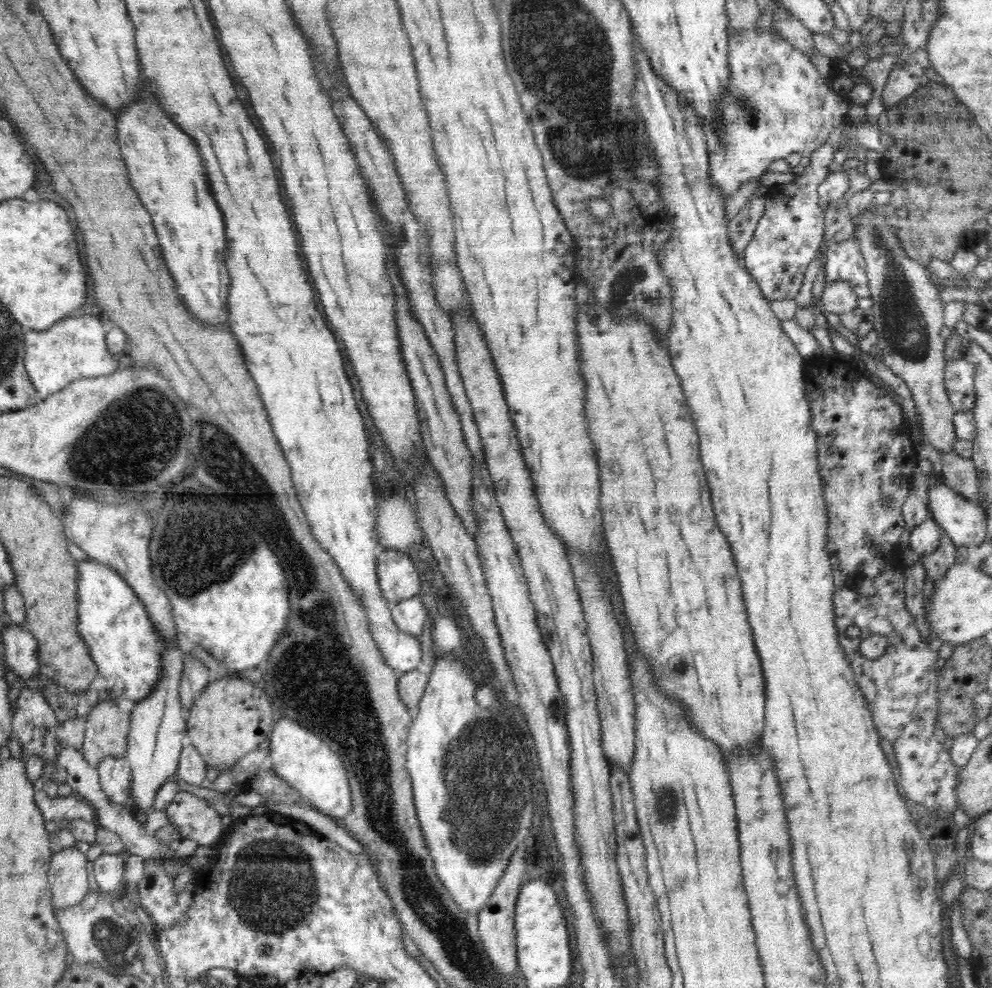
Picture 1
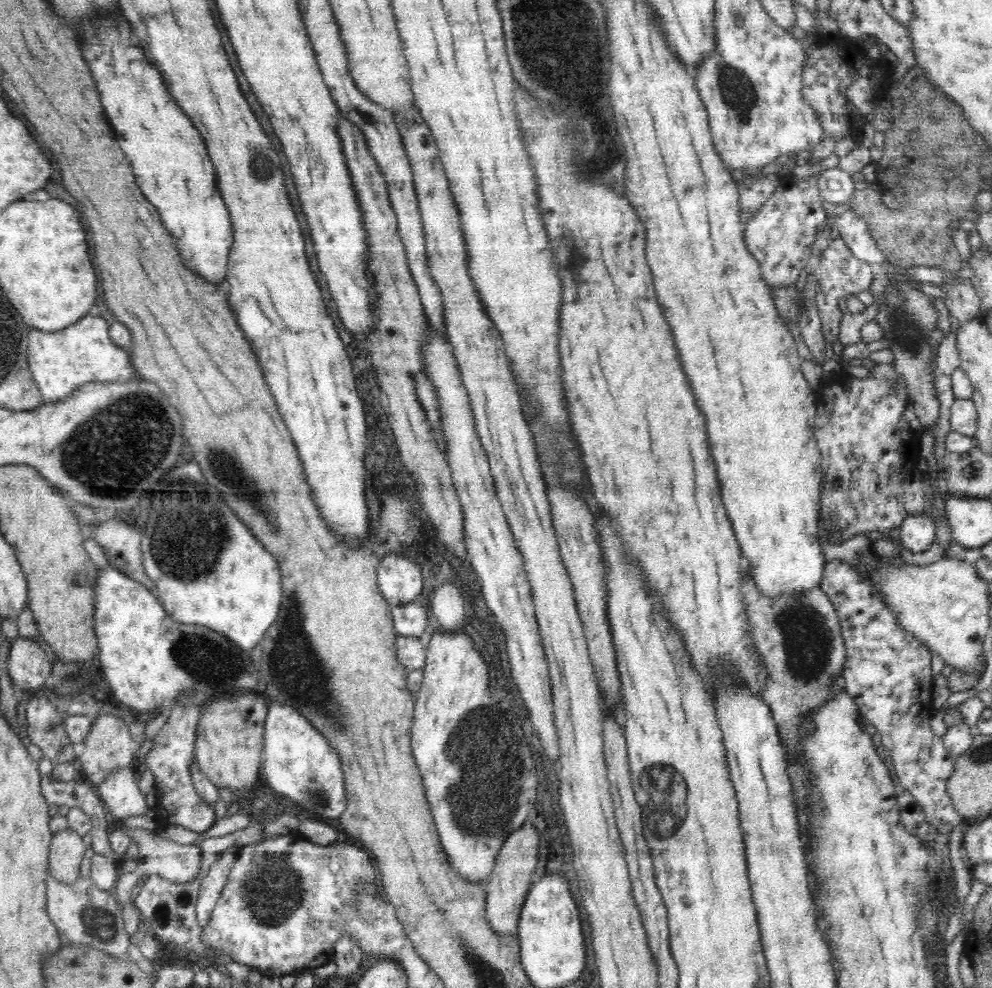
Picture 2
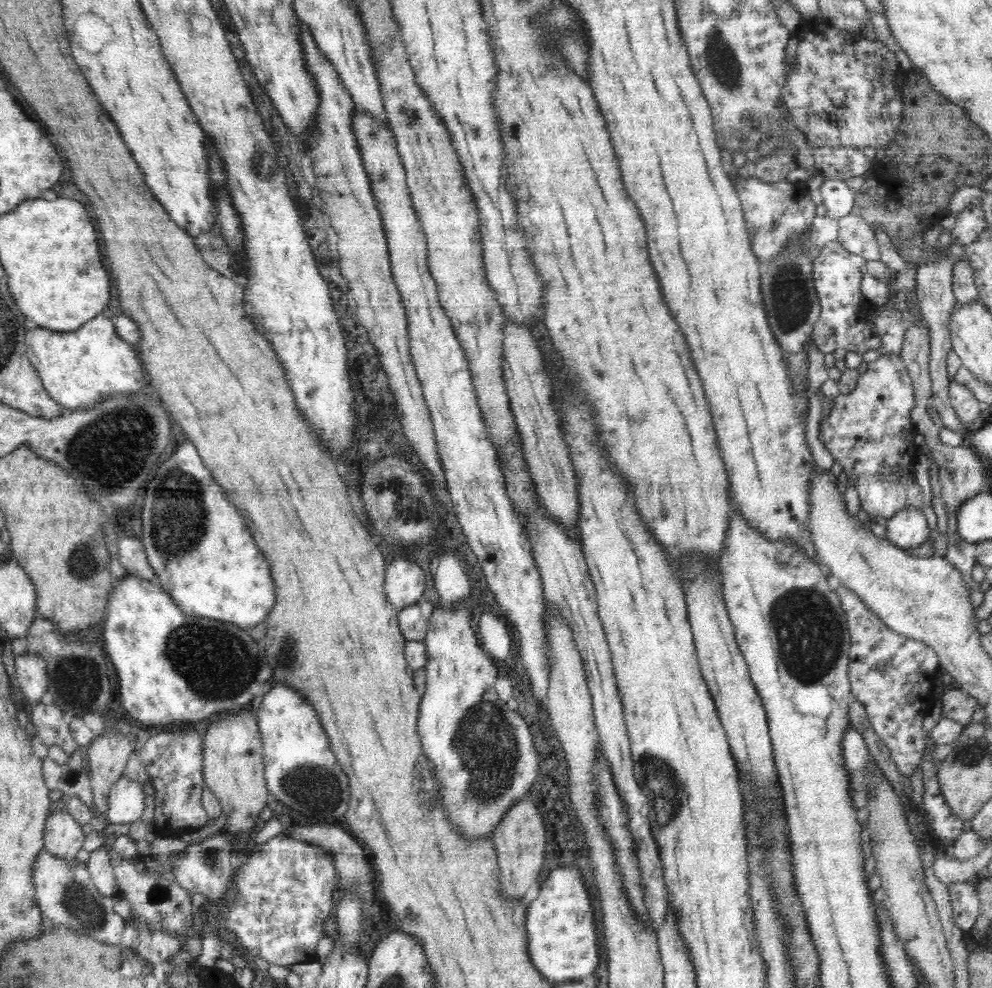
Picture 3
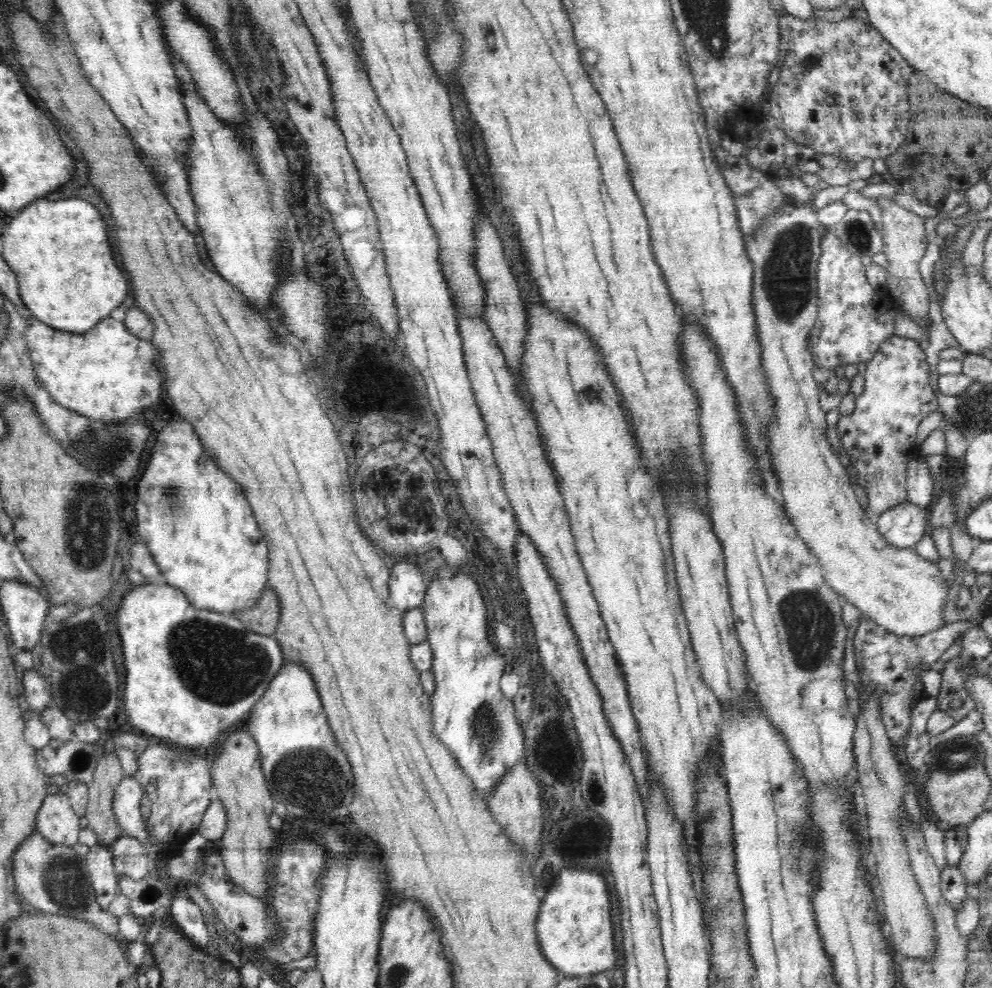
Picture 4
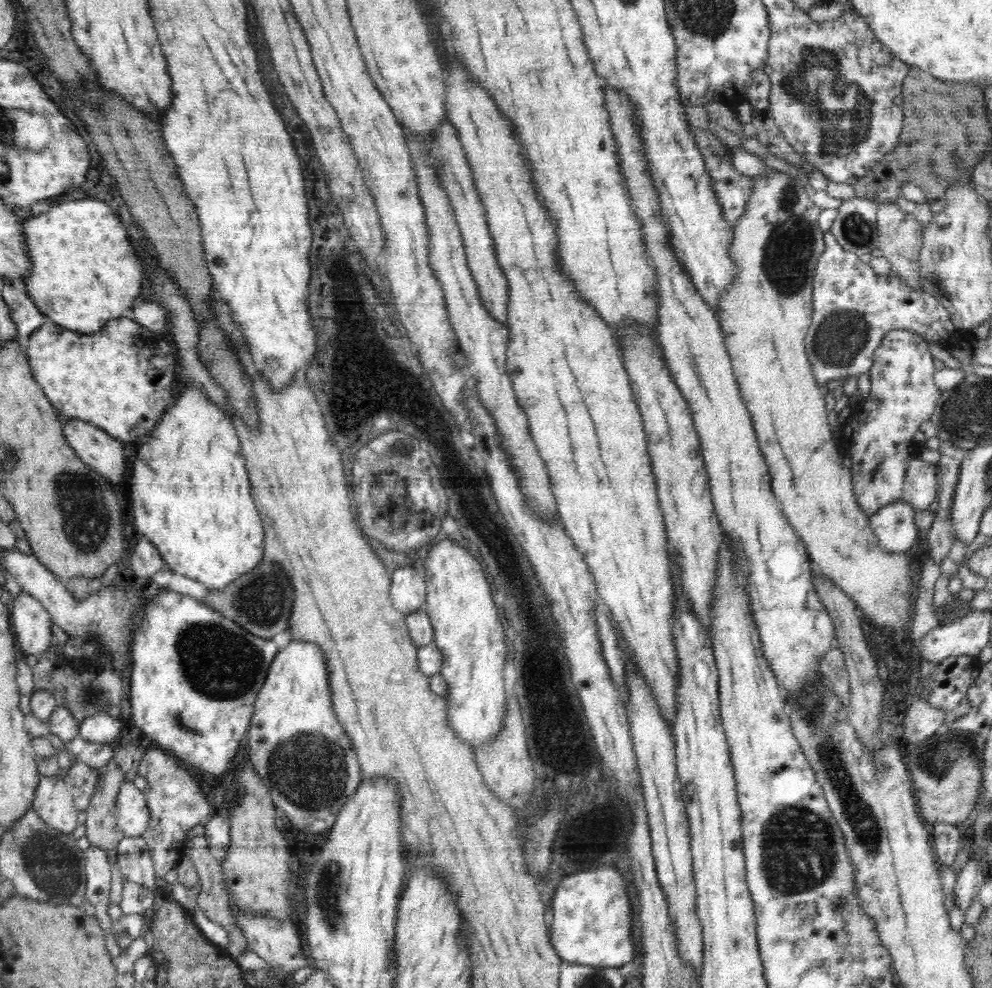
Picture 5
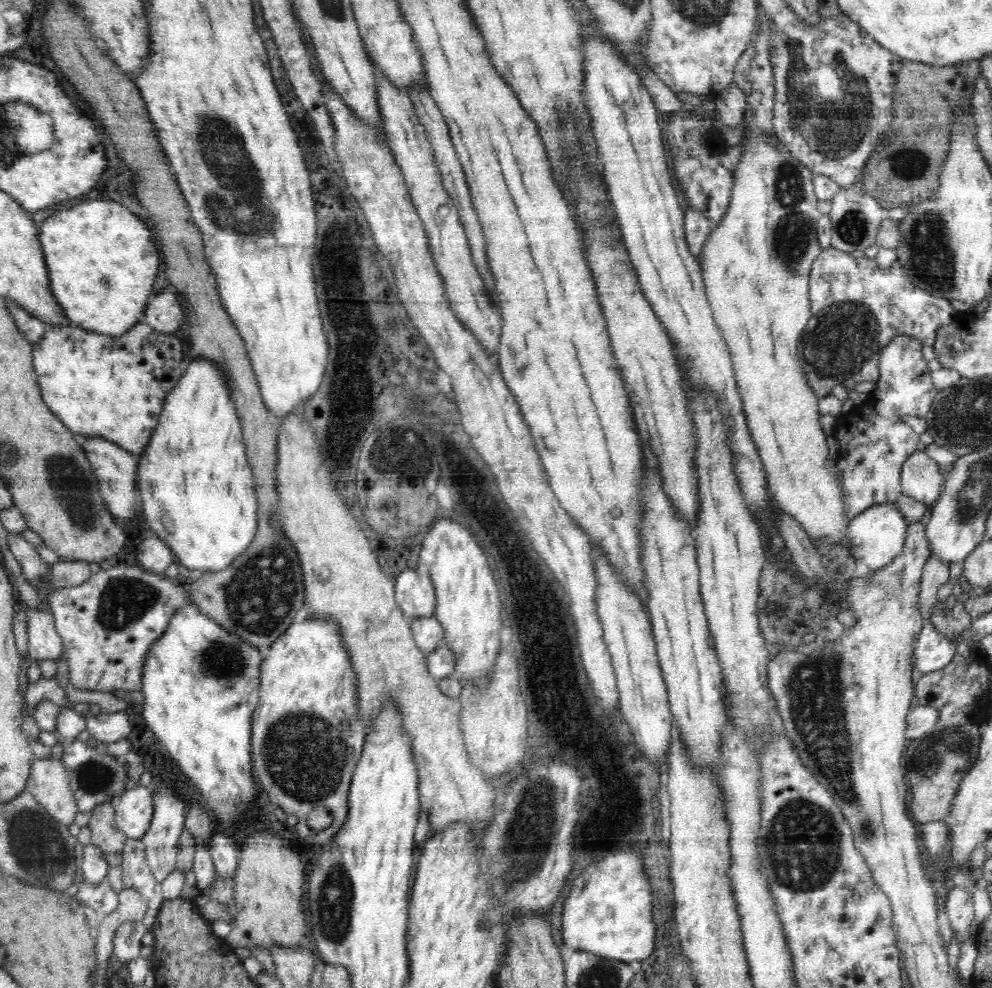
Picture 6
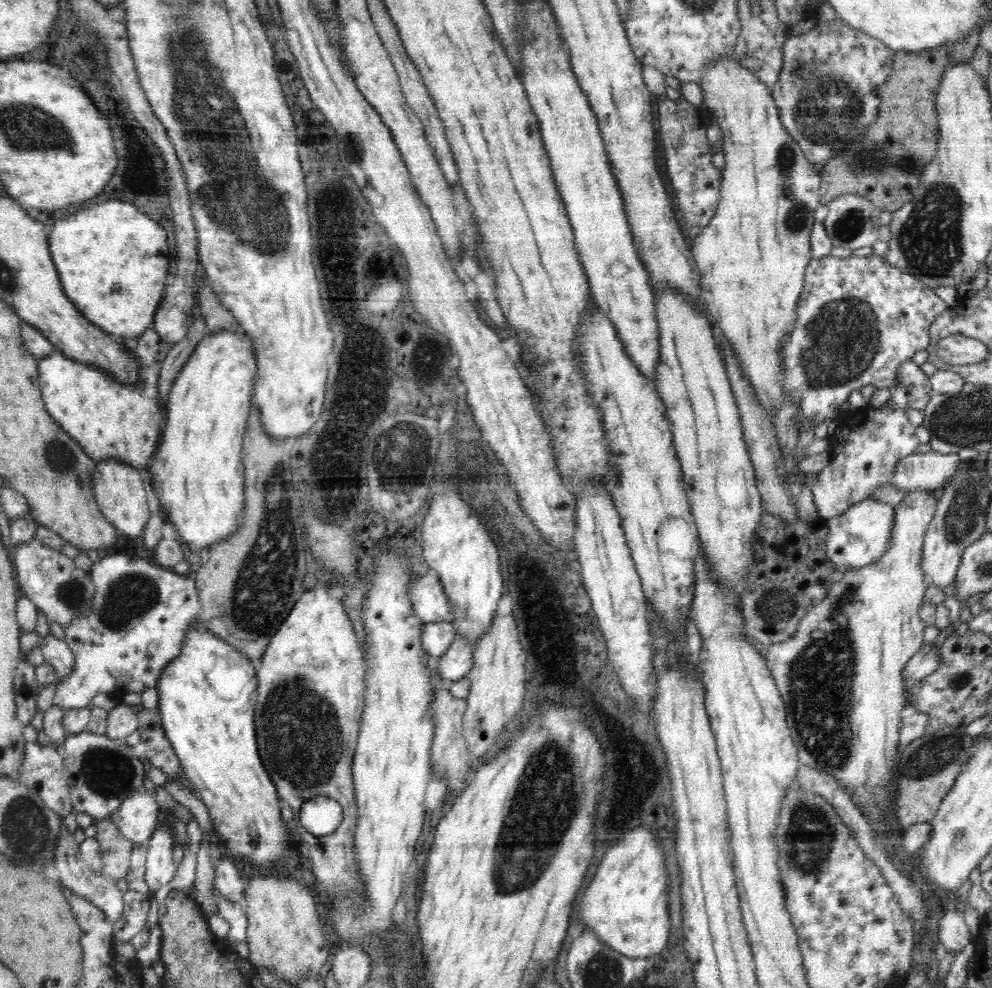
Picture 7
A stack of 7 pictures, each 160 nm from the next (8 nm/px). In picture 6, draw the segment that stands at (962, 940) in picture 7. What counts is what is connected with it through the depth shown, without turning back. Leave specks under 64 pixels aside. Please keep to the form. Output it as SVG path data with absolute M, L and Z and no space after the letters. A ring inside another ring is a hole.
M954 887L947 894L945 902L950 926L957 934L964 934L974 920L974 905L972 891Z

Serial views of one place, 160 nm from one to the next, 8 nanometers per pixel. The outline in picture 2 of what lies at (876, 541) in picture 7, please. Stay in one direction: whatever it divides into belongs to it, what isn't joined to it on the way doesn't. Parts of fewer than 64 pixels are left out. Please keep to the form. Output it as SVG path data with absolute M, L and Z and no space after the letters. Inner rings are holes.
M909 515L900 528L900 544L911 553L921 554L930 549L935 540L934 522L925 515Z

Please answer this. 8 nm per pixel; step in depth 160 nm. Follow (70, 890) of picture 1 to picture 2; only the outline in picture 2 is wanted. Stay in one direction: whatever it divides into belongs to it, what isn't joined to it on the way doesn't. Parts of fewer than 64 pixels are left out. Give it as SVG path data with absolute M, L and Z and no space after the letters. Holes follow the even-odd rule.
M67 827L52 836L49 850L49 874L62 884L74 884L80 876L80 862L86 846L75 830Z

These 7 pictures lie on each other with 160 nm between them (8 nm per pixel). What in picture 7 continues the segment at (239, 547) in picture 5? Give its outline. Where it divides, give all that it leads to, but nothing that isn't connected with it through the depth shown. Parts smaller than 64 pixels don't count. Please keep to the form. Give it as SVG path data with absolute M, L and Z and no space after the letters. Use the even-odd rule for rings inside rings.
M240 328L206 334L167 396L155 462L148 464L152 492L190 550L200 553L234 535L243 522L246 479L241 450L257 364L251 338Z

